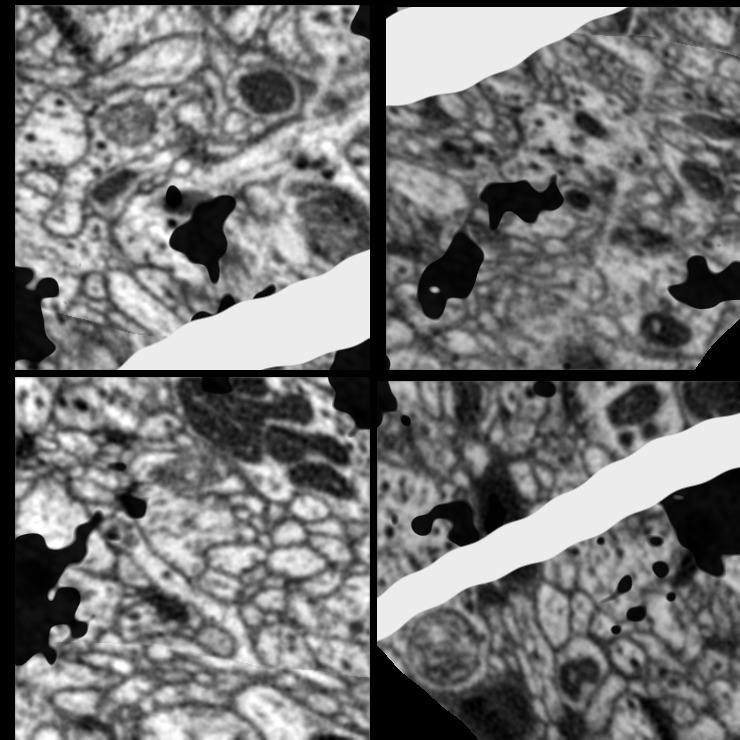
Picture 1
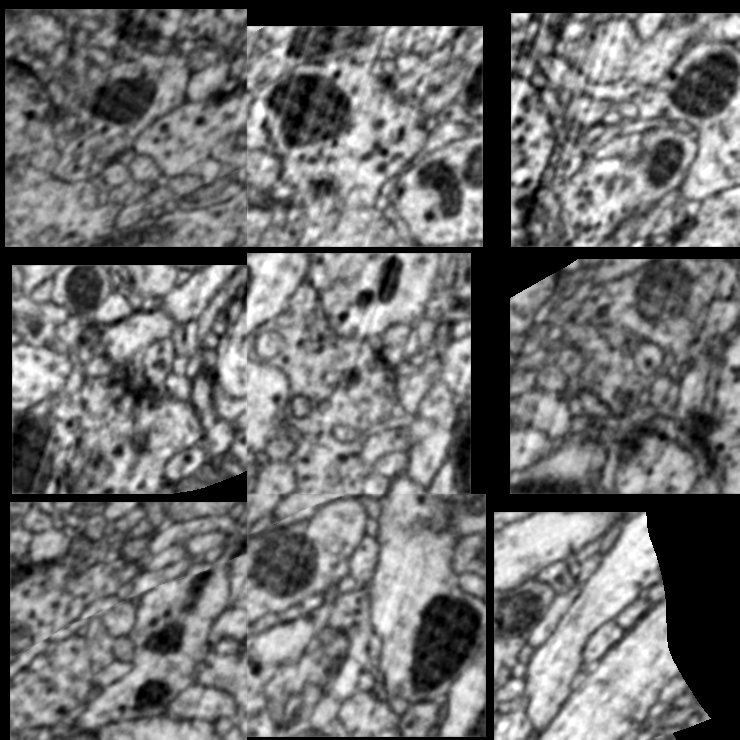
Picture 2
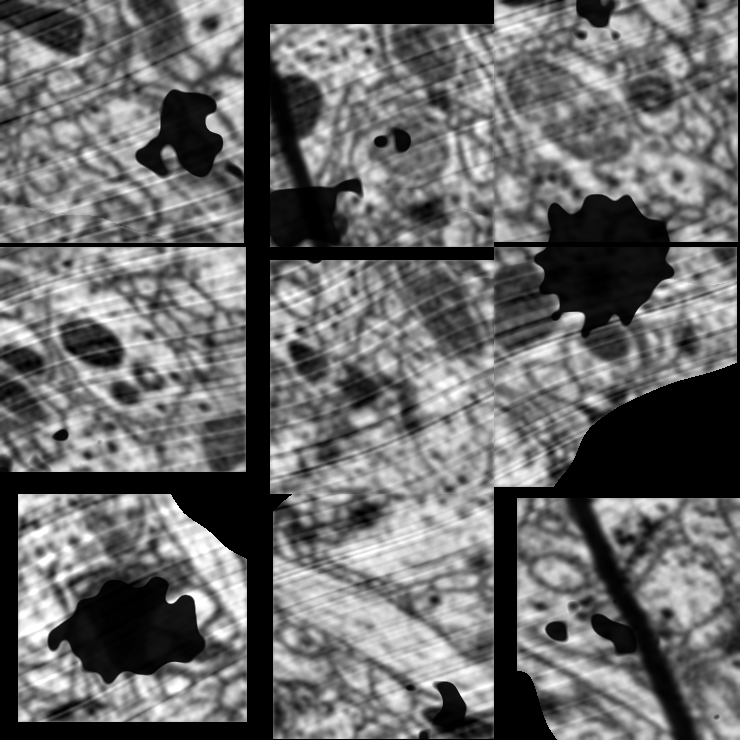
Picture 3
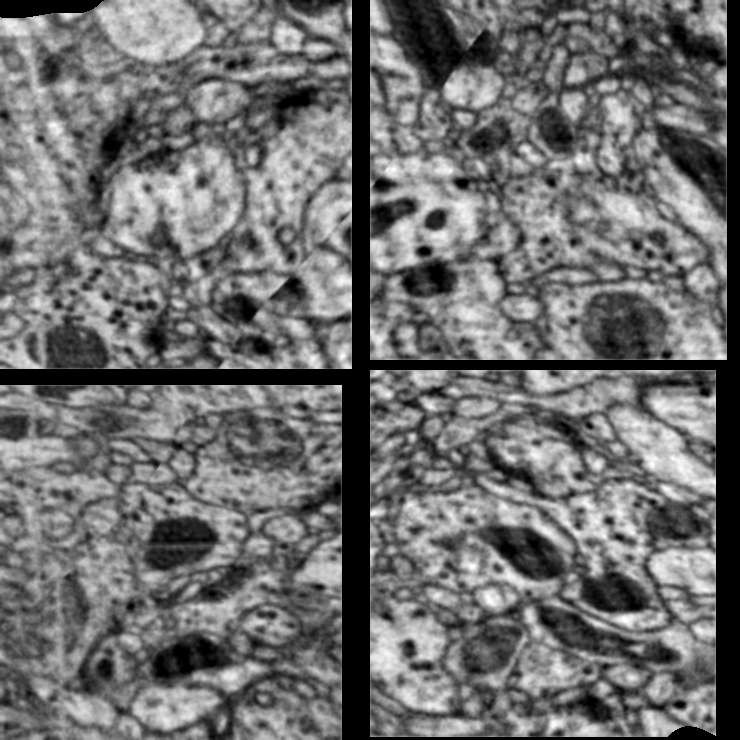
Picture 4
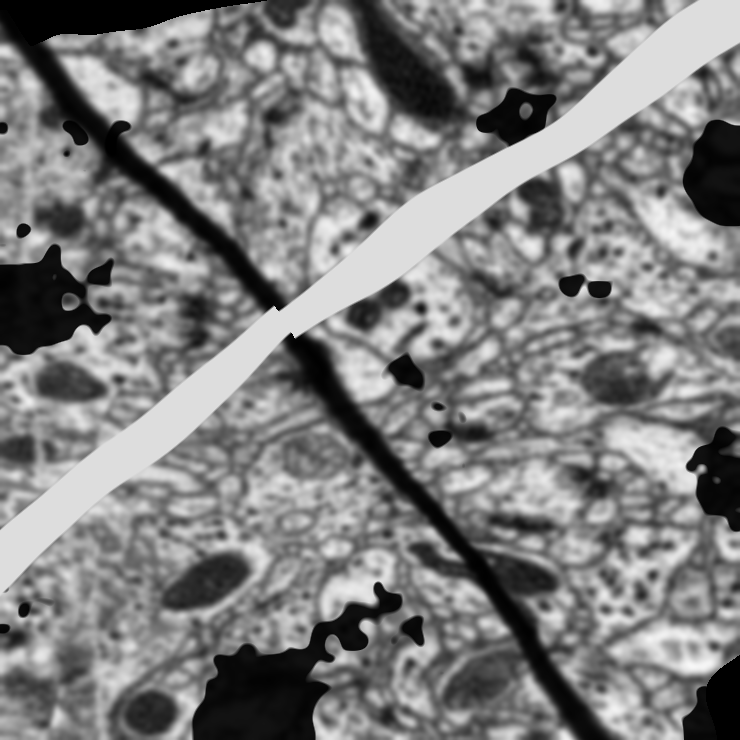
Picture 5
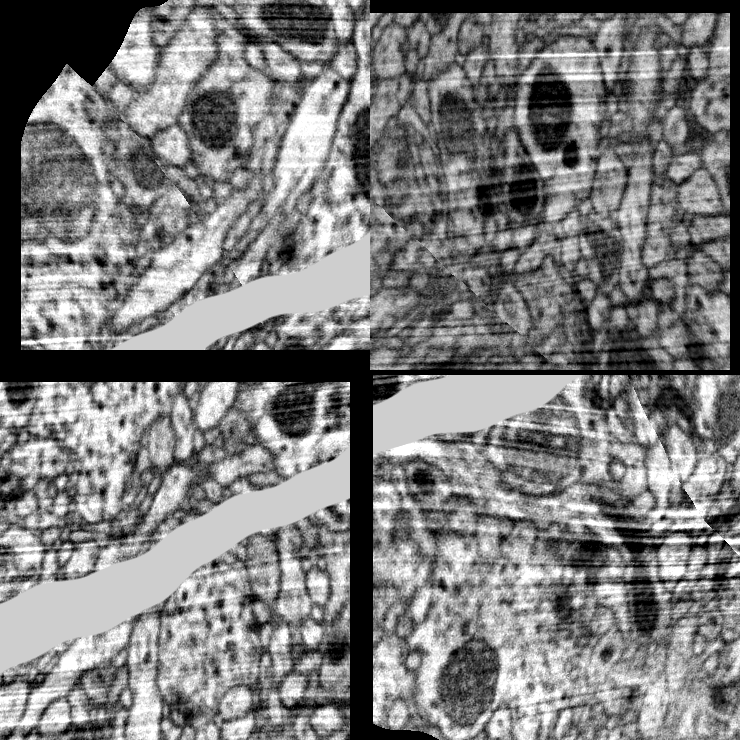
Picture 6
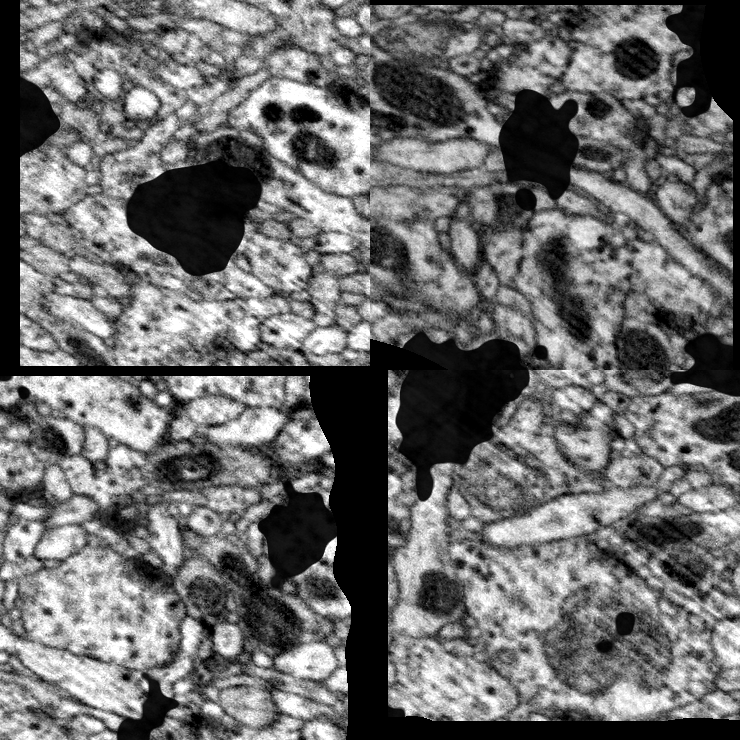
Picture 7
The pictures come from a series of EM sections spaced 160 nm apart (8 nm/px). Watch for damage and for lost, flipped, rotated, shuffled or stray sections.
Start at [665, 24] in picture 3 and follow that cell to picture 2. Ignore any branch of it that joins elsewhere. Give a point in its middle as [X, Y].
[471, 691]

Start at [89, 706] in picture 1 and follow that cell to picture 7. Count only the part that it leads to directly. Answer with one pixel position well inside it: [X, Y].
[78, 509]

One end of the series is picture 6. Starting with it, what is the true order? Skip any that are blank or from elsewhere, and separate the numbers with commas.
6, 7, 1, 5, 4, 2, 3

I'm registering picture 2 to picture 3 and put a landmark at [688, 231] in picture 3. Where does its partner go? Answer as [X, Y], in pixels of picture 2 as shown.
[420, 267]

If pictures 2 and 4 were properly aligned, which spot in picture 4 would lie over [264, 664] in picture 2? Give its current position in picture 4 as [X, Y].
[564, 241]

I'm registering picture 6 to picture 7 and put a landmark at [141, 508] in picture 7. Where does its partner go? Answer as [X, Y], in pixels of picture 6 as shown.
[301, 644]

